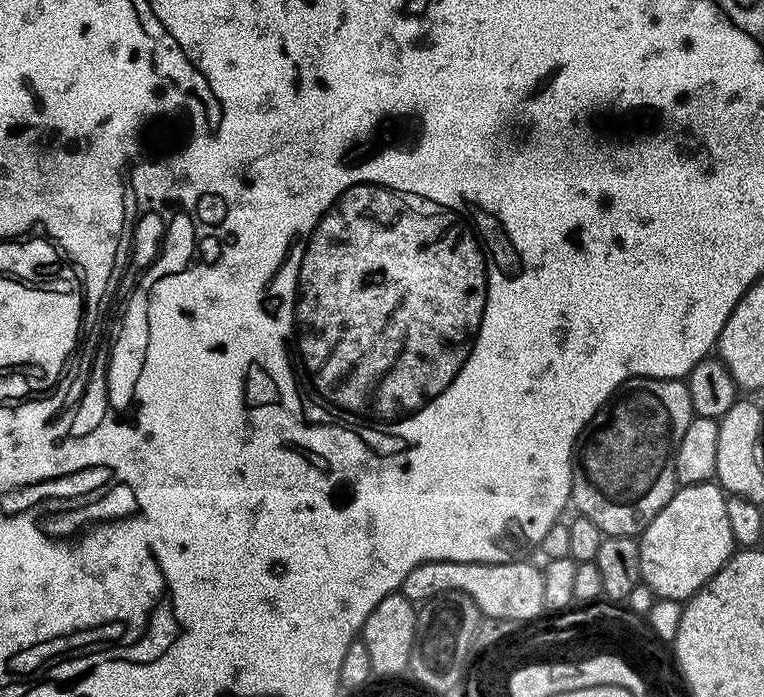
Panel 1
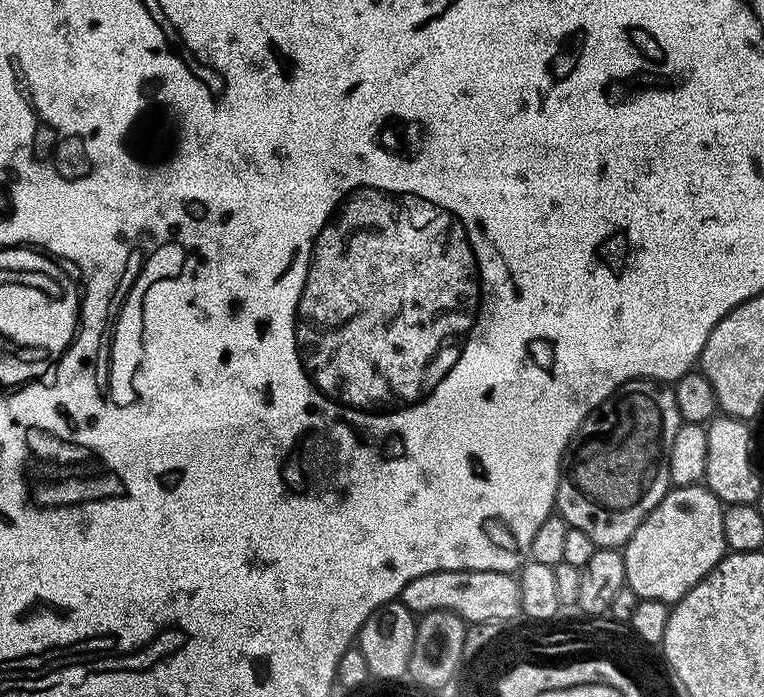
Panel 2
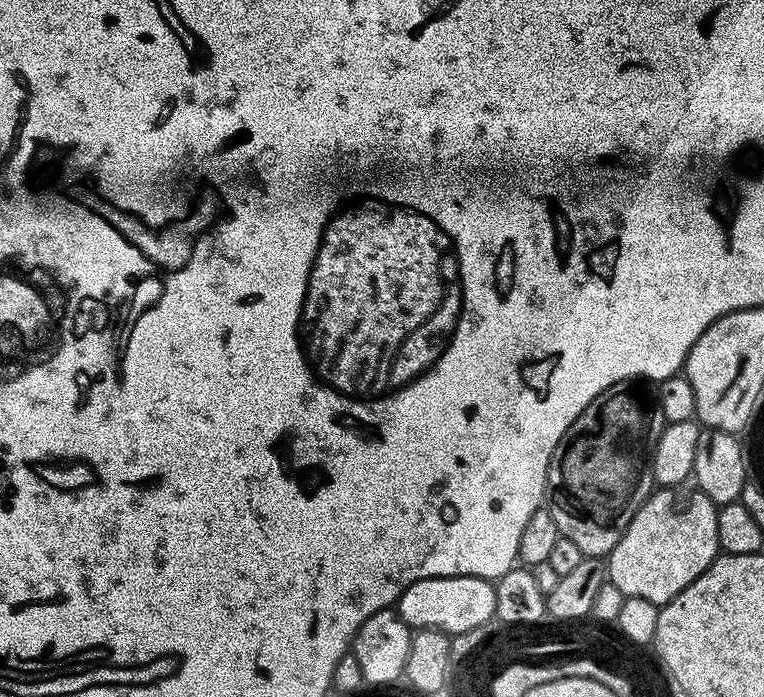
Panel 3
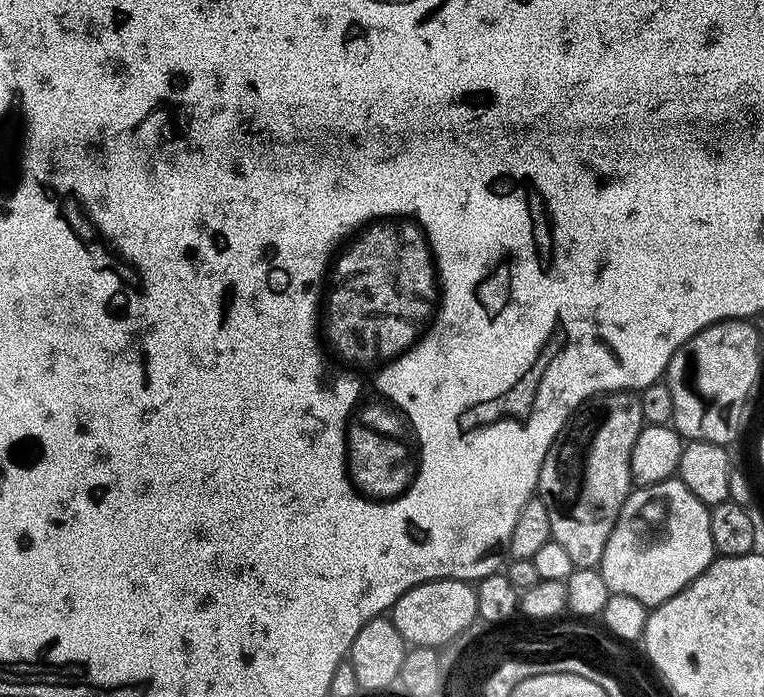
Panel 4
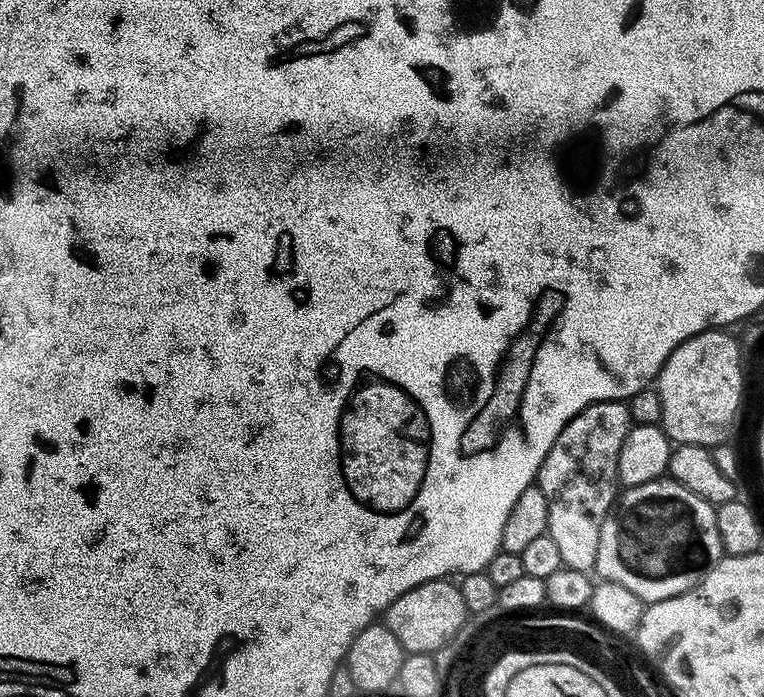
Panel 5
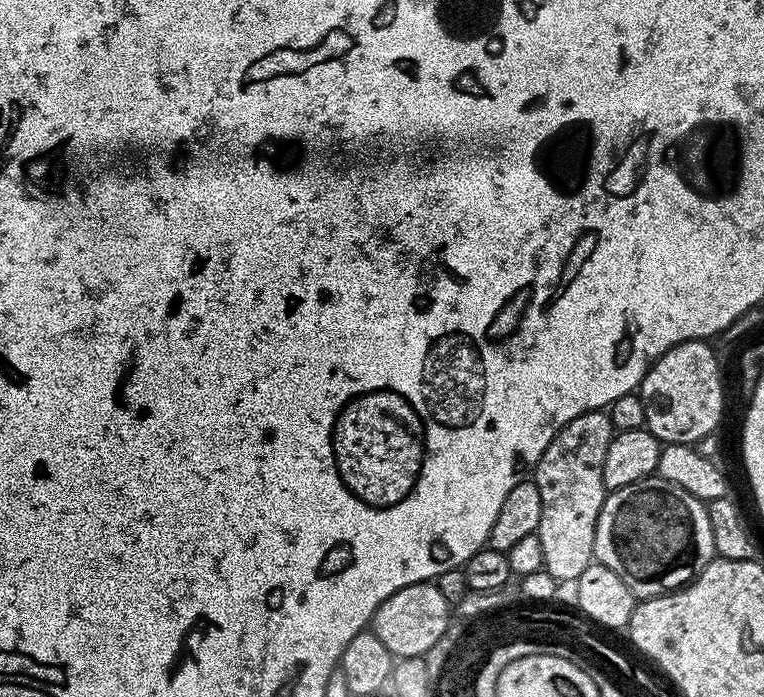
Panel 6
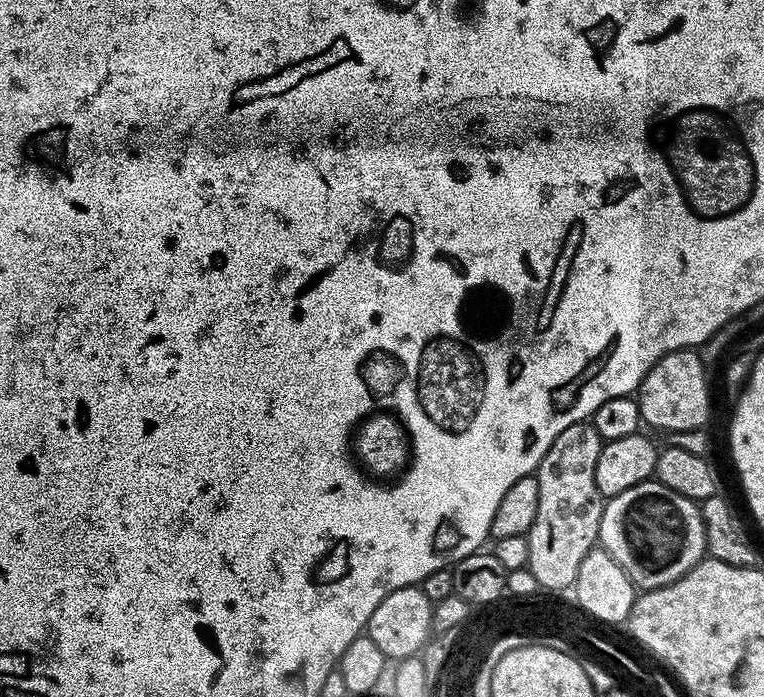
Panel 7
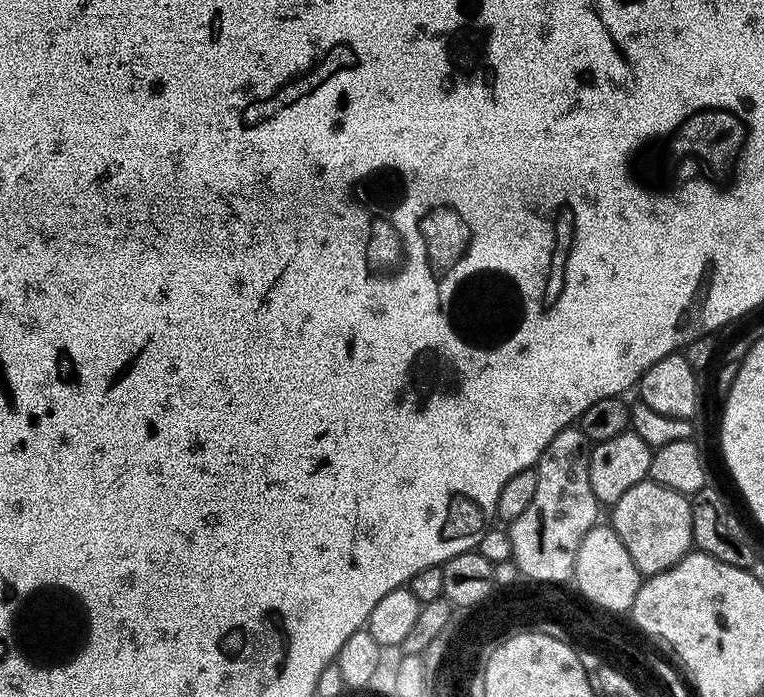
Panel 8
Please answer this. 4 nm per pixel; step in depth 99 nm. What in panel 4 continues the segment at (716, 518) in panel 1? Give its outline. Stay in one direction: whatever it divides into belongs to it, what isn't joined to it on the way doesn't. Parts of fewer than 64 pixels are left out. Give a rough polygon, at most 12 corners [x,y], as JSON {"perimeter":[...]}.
{"perimeter":[[633,487],[598,569],[655,606],[717,556],[709,505]]}

